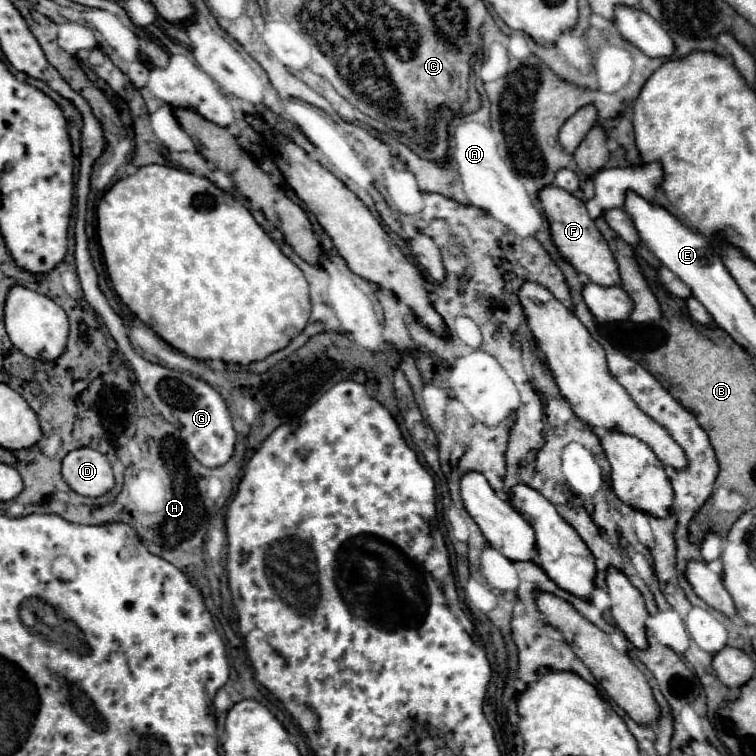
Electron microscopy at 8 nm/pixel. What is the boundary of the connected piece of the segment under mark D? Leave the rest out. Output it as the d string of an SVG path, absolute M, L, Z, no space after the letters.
M78 448L64 456L62 476L66 484L82 496L102 496L114 486L114 476L106 456L94 448Z

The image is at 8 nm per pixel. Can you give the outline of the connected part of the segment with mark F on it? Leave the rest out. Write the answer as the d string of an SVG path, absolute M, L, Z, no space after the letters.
M546 186L540 190L540 204L542 204L544 214L548 218L550 236L552 236L556 250L560 252L560 258L570 262L578 274L588 276L592 282L596 282L600 286L620 284L618 264L616 264L606 240L596 230L594 220L588 216L584 202L574 198L570 192L566 192L558 186Z

